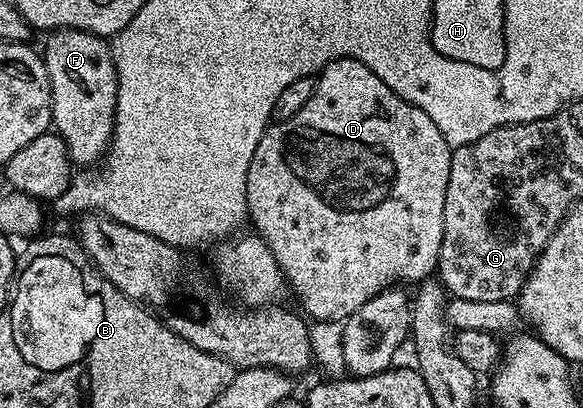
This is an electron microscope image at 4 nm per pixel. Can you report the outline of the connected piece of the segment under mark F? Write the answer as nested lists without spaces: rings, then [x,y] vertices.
[[[52,30],[45,35],[46,50],[41,51],[42,61],[46,63],[50,81],[50,120],[53,133],[64,140],[70,153],[71,163],[86,168],[103,157],[110,149],[110,138],[114,135],[114,113],[116,112],[116,68],[112,60],[110,42],[83,30]]]

